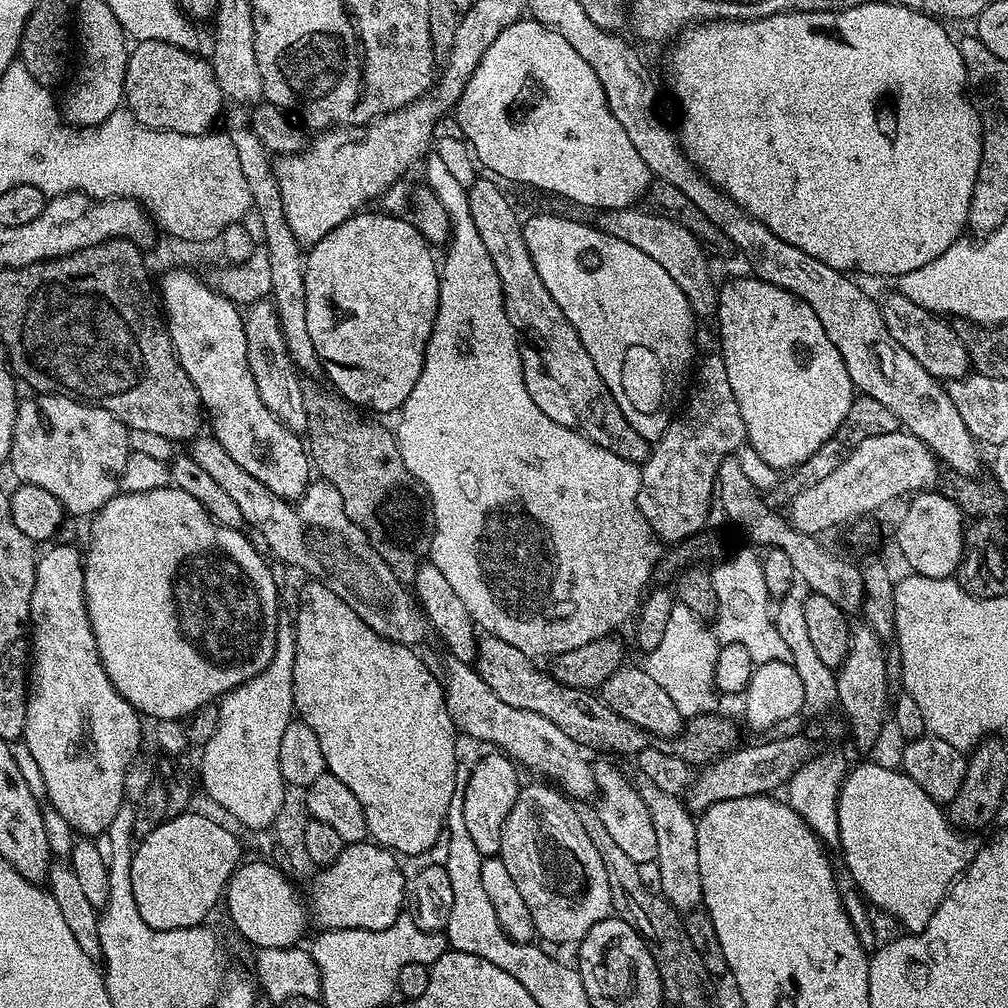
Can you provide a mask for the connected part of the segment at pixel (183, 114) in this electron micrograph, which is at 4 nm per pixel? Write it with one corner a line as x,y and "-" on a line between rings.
141,40
135,47
128,53
124,79
124,104
127,111
134,114
138,123
145,124
153,130
171,130
191,136
203,136
213,131
215,124
212,123
219,116
221,119
226,97
224,91
218,86
211,63
205,57
203,60
202,55
180,49
170,42

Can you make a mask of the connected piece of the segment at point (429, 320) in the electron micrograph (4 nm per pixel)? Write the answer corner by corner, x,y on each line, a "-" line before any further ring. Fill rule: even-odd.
361,210
342,222
326,238
307,249
304,262
306,274
306,326
310,330
310,338
316,347
316,353
322,365
322,372
328,375
327,383
344,399
349,400
357,409
369,408
372,412
392,412
403,408
406,398
410,398
410,390
414,390
414,382
418,382
418,374
422,374
426,345
432,333
434,318
438,314
438,290
440,289
440,273
438,260
432,257
433,249
424,235
416,229
411,219
400,214
389,214
383,210
368,212

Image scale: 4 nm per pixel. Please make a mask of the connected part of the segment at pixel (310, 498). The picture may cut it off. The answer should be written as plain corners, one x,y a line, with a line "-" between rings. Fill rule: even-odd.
201,434
191,441
190,447
190,455
194,462
198,462
198,465
230,494
230,498
241,510
245,525
248,528
252,527
268,543
269,553
272,551
284,564
293,564
294,567
301,568
315,583
325,584
327,588
334,590
334,594
342,598
342,602
346,602
346,606
350,606
350,610
354,610
354,614
358,614
358,618
362,618
362,622
366,622
370,630
387,640
393,640
395,644
416,646
424,635
429,635
428,621
424,619
424,613
415,595
409,589
408,592
404,589
407,588
405,581
398,579
394,570
386,566
378,550
374,550
370,538
366,538
366,534
348,517
342,506
342,494
338,494
338,490
330,481
323,478
313,479
298,501
300,512
296,512
295,503
275,496
266,486
262,486
262,482
258,482
258,478
246,474
246,470
242,470
242,466
238,466
238,462
234,462
234,458
226,454
226,450
216,441
215,436

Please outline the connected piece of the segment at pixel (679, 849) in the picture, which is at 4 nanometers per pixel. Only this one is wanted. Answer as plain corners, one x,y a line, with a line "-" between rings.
645,777
636,782
639,794
646,808
650,810
650,818
657,835
658,854
655,862
661,871
662,892
665,900
671,902
682,914
695,911
702,903
701,874
698,869
698,848
696,820
687,805
677,796
660,790
656,784

